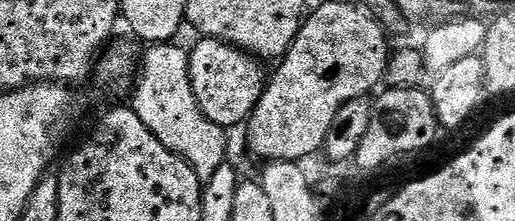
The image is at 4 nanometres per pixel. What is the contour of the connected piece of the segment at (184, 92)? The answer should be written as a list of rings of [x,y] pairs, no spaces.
[[[178,43],[153,44],[146,49],[147,53],[141,56],[141,71],[138,73],[139,85],[135,88],[135,97],[129,100],[130,107],[135,109],[137,118],[149,126],[149,130],[161,142],[161,146],[168,148],[173,154],[177,154],[199,175],[200,180],[206,181],[213,178],[213,173],[225,162],[223,156],[227,152],[227,140],[224,129],[217,127],[209,118],[203,116],[199,109],[197,98],[193,94],[193,86],[189,78],[189,52],[185,47],[178,48]]]

